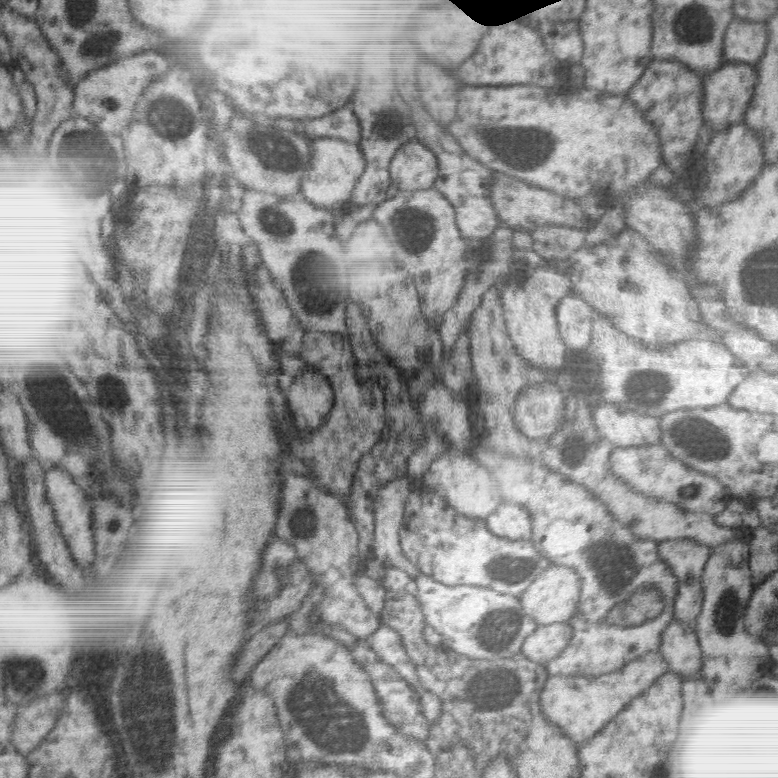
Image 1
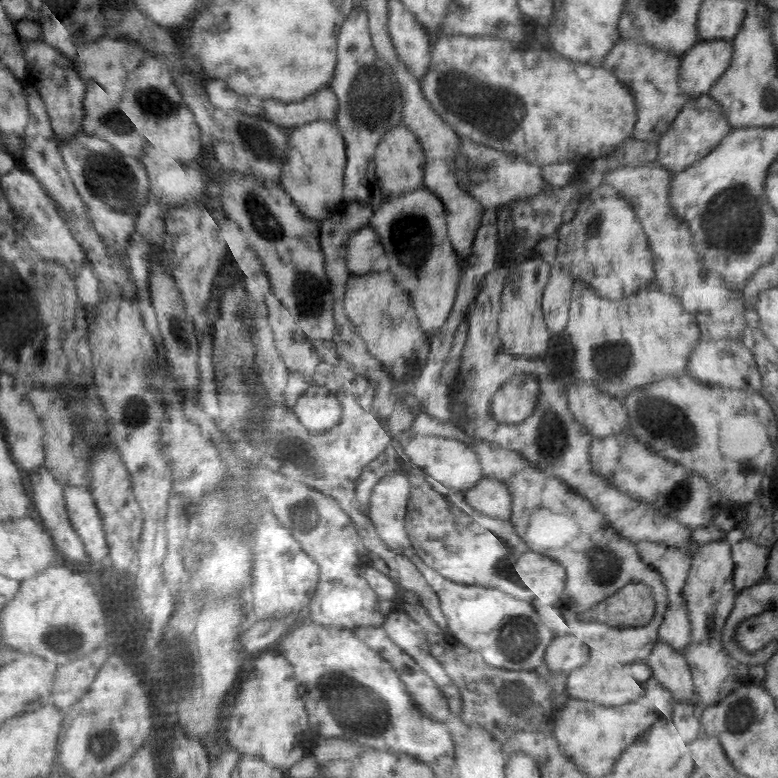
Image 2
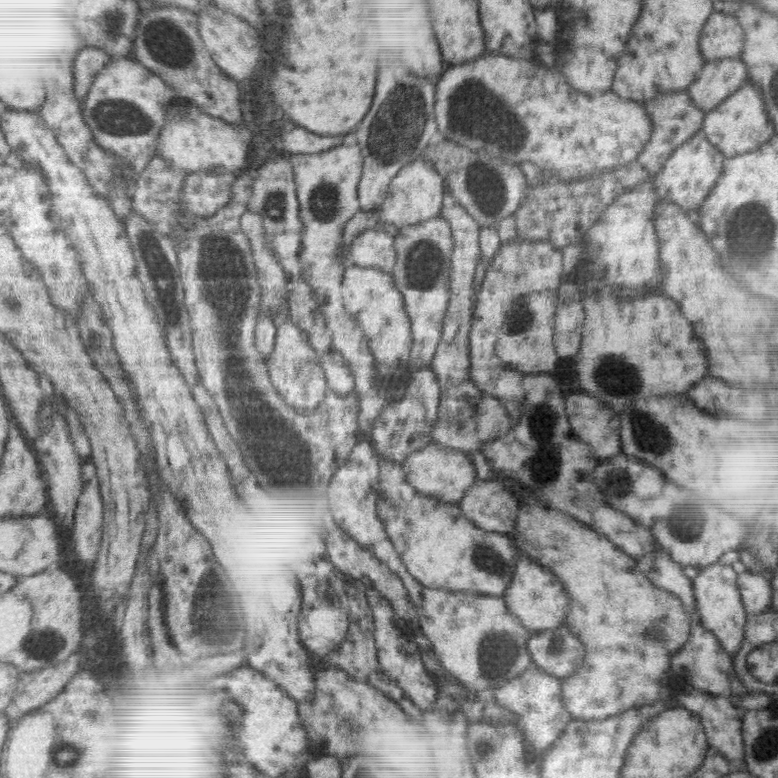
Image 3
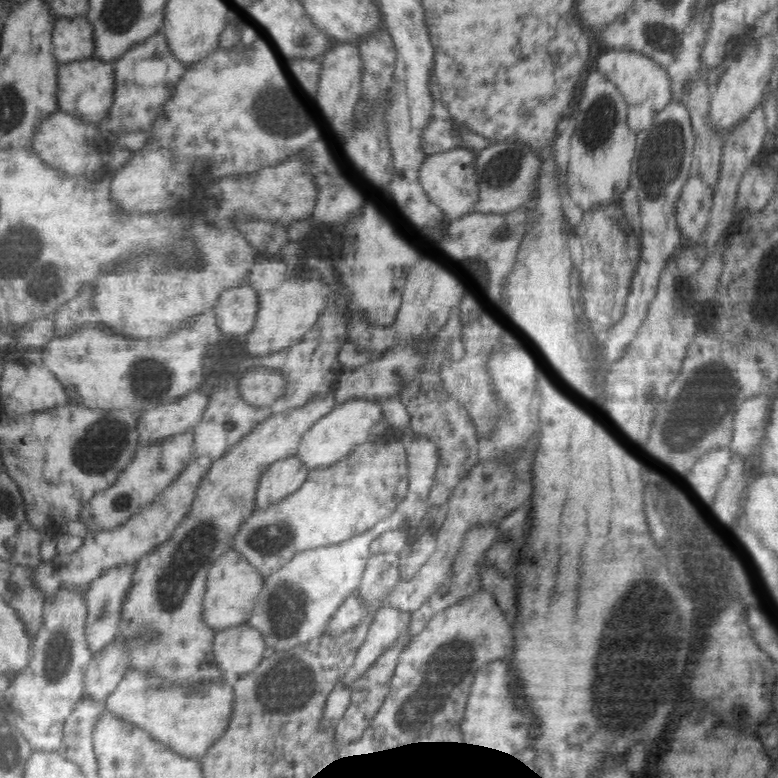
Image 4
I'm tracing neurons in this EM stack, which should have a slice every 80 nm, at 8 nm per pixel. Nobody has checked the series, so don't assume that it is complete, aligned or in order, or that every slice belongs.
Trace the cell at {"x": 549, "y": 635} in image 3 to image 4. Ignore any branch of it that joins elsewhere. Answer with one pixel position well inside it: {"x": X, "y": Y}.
{"x": 239, "y": 651}

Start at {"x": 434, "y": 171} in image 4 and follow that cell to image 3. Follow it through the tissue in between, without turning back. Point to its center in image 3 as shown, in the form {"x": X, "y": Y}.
{"x": 329, "y": 180}

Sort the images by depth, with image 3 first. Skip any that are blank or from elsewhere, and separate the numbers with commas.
3, 2, 1, 4

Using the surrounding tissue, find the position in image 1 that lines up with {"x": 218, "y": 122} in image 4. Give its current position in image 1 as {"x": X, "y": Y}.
{"x": 587, "y": 150}

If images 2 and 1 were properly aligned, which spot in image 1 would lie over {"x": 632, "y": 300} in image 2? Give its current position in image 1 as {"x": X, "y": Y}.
{"x": 669, "y": 342}

